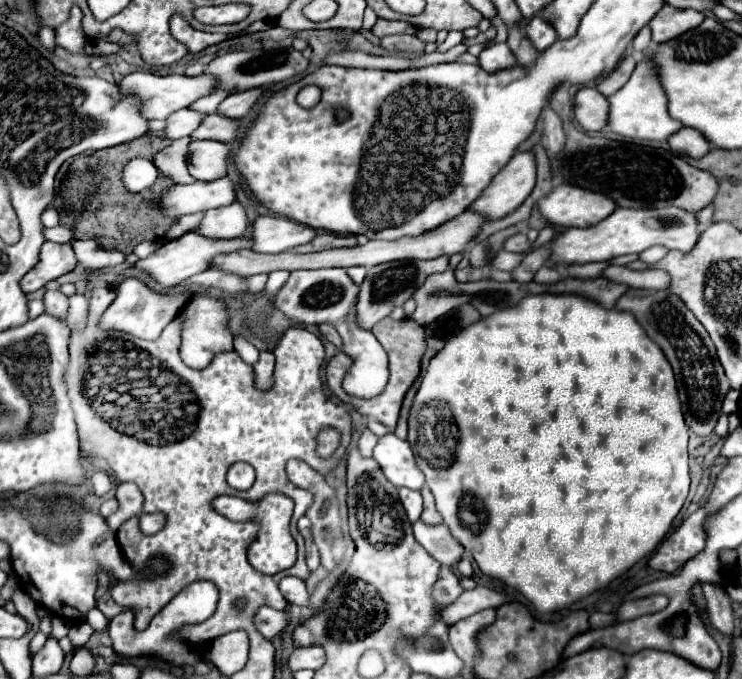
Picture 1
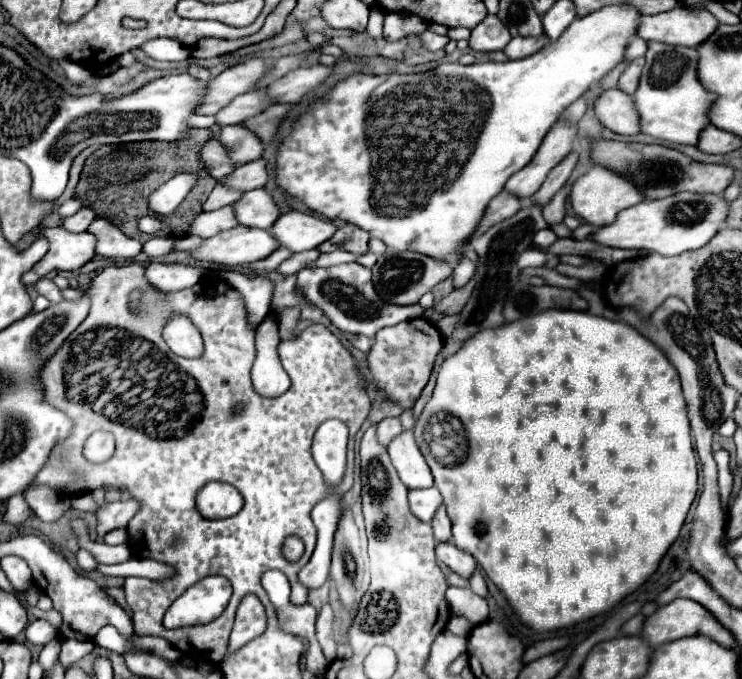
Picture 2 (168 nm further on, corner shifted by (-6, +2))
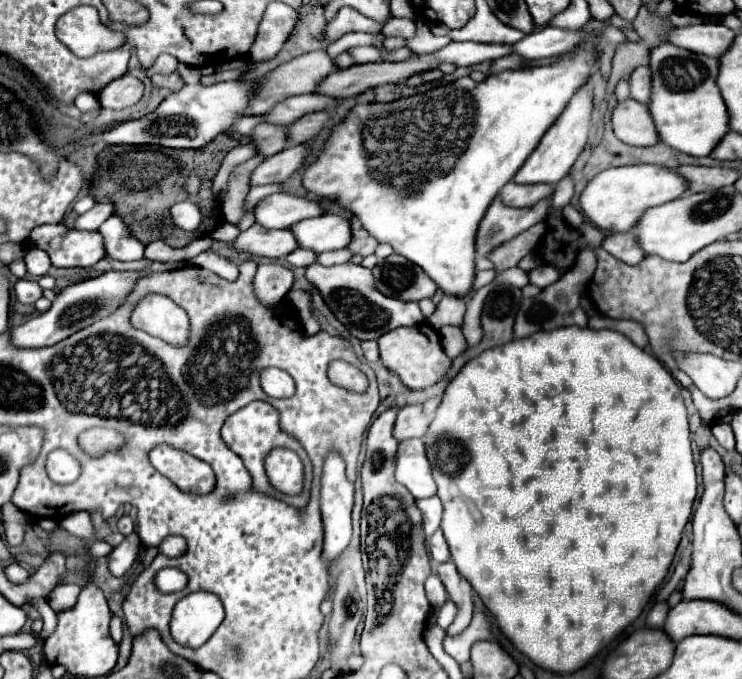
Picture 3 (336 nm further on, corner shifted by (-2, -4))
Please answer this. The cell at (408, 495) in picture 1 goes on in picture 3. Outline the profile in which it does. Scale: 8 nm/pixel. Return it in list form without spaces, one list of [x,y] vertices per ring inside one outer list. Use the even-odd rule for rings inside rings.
[[[437,496],[433,498],[425,498],[425,500],[417,500],[419,510],[423,512],[423,528],[425,528],[425,536],[431,538],[431,534],[439,528],[441,524],[441,514],[443,514],[443,506],[441,500]]]

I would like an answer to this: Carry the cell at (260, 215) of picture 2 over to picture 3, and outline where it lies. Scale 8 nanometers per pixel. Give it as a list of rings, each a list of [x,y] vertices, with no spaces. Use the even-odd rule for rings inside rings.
[[[273,194],[255,206],[257,224],[265,228],[289,228],[301,220],[321,216],[325,210],[319,202],[293,194]]]

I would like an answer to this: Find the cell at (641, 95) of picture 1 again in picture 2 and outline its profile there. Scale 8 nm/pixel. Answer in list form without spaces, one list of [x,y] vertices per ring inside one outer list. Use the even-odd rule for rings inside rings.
[[[649,42],[639,88],[631,96],[639,112],[641,132],[659,140],[675,144],[697,144],[699,132],[709,124],[707,110],[715,100],[715,94],[707,92],[697,80],[697,52],[695,48],[671,46],[663,42]]]

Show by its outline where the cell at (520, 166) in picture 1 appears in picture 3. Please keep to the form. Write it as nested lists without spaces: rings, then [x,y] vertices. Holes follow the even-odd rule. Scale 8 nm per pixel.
[[[587,82],[587,84],[583,84],[583,88],[579,88],[573,94],[567,108],[559,114],[559,118],[543,134],[541,142],[531,152],[531,156],[525,160],[525,164],[517,170],[513,180],[517,184],[539,184],[539,182],[557,184],[563,176],[567,176],[575,158],[587,146],[587,140],[589,140],[589,134],[591,134],[591,128],[593,128],[593,110],[595,110],[593,92],[591,92],[591,84]]]

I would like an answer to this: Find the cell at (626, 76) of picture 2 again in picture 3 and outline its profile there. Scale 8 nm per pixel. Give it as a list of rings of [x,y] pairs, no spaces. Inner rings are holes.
[[[639,66],[629,80],[631,98],[647,104],[651,100],[651,70],[647,66]]]

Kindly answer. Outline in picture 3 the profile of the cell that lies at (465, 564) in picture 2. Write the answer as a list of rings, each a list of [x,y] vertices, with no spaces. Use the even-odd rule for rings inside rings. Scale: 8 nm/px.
[[[445,562],[445,564],[439,564],[437,568],[437,574],[447,590],[447,596],[451,602],[455,602],[457,606],[457,614],[455,614],[455,620],[453,624],[449,626],[447,634],[455,636],[459,632],[463,632],[469,622],[471,622],[471,614],[473,614],[473,588],[467,580],[459,578],[459,572],[455,568],[453,562]]]

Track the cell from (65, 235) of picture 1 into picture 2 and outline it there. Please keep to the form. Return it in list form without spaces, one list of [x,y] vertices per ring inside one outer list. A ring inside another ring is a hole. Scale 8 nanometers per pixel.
[[[81,208],[77,214],[63,220],[63,228],[69,232],[85,232],[93,220],[95,212],[91,208]]]

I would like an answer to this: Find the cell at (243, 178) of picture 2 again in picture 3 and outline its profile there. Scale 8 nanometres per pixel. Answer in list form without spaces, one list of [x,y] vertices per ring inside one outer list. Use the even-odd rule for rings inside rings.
[[[307,144],[285,148],[283,152],[267,158],[261,166],[255,168],[251,176],[251,186],[285,182],[291,174],[295,174],[305,164],[309,154],[311,154],[311,148]]]

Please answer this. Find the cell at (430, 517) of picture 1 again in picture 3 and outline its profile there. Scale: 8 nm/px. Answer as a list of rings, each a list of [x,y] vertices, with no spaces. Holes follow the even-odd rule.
[[[437,530],[431,538],[429,538],[429,552],[431,552],[431,558],[441,564],[441,562],[449,562],[449,546],[445,542],[445,536],[441,530]]]

